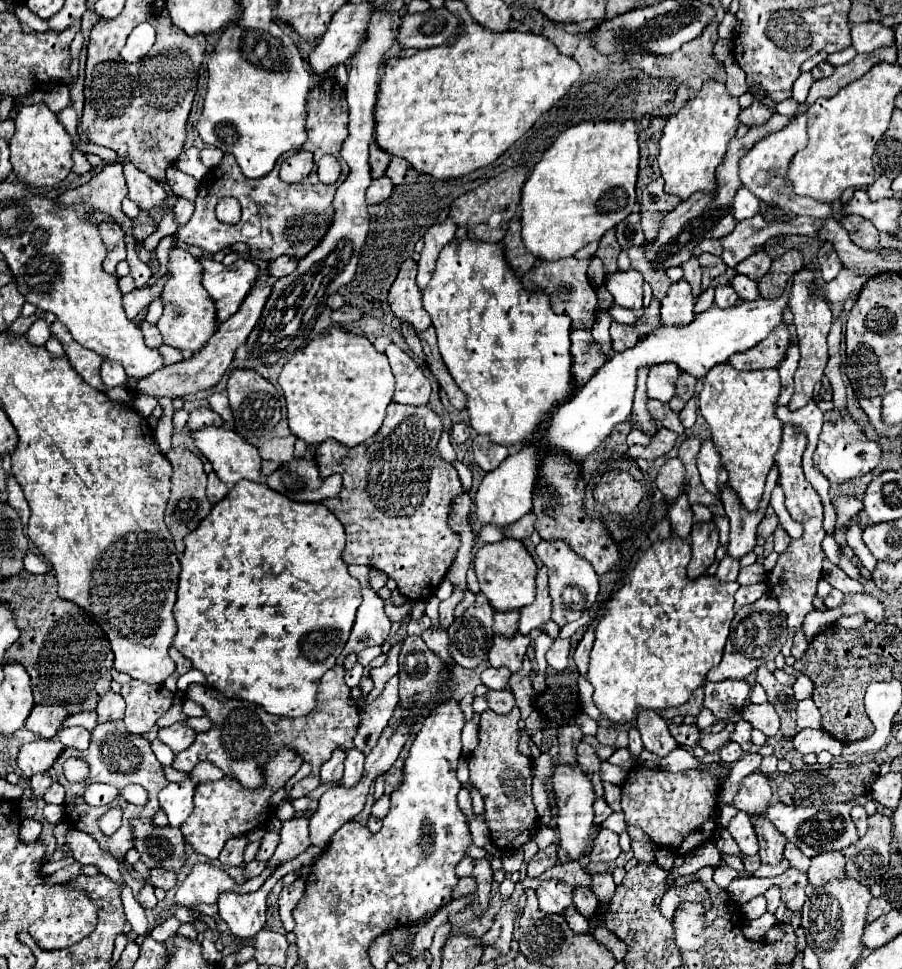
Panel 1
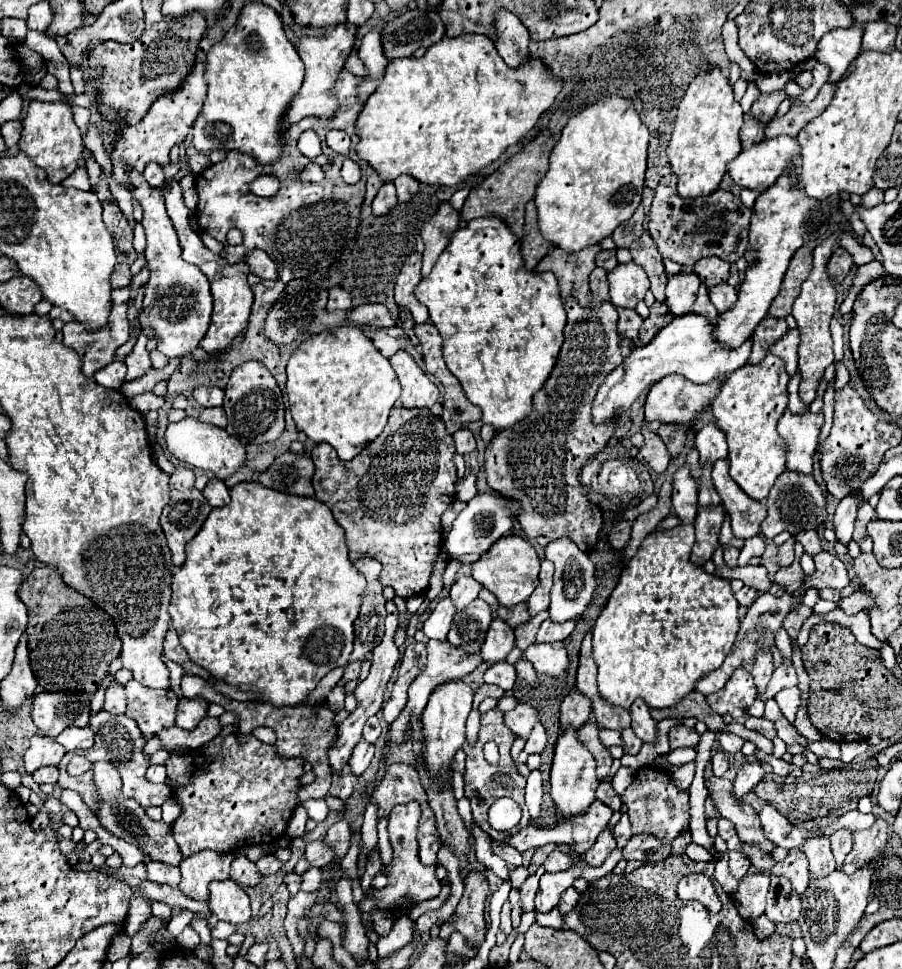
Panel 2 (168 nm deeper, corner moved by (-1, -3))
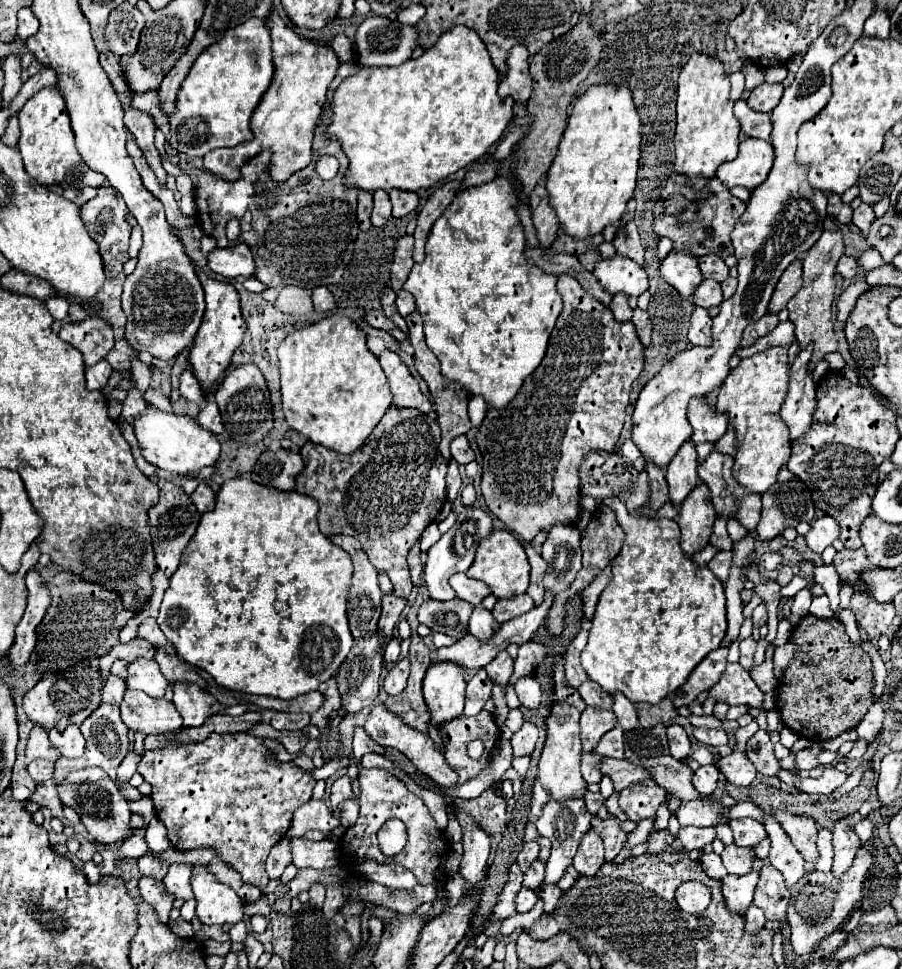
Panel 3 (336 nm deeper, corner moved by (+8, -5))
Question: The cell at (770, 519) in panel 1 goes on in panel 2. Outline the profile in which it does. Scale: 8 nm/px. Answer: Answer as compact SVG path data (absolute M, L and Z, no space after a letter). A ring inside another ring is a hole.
M784 471L774 487L770 489L770 495L766 497L766 507L768 507L768 517L762 523L762 535L766 539L774 539L778 533L782 531L790 531L792 535L800 533L800 531L808 531L808 529L818 529L820 523L826 521L828 513L826 513L826 499L822 495L820 485L816 483L816 479L812 475L802 475L802 473L792 473L792 471Z

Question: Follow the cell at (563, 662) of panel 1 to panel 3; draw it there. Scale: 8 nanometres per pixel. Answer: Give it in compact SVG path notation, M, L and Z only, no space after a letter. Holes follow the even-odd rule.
M529 641L529 643L523 643L519 647L519 655L515 659L515 671L511 675L511 683L515 683L517 679L529 675L533 669L537 669L547 657L547 649L545 645L537 643L537 641Z

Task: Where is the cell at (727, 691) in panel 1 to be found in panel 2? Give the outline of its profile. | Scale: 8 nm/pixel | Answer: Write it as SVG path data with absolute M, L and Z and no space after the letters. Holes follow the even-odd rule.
M740 667L732 673L730 681L718 693L708 695L706 701L714 713L718 715L730 713L734 719L740 719L754 703L756 693L758 689L754 685L752 675L744 667Z

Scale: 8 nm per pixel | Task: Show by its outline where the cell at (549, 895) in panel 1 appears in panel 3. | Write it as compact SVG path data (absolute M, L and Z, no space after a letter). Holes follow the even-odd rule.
M521 889L519 895L515 897L515 907L519 913L525 913L525 911L531 911L535 905L535 891L531 889Z

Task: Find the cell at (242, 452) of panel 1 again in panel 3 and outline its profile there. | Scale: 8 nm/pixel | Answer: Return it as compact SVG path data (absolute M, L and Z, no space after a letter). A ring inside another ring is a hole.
M147 409L141 413L141 417L133 423L137 441L141 445L143 457L153 463L155 467L167 469L171 473L195 473L203 467L217 465L221 457L221 443L211 431L205 431L197 425L191 417L183 417L177 413L165 413L159 409Z

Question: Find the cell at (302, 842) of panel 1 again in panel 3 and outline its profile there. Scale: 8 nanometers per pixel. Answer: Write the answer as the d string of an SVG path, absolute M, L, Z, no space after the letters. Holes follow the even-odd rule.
M171 865L169 873L163 879L163 885L175 897L179 897L183 901L189 901L189 899L193 899L191 875L193 875L193 865Z

